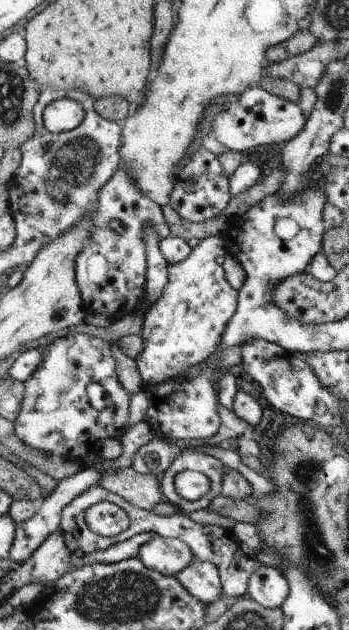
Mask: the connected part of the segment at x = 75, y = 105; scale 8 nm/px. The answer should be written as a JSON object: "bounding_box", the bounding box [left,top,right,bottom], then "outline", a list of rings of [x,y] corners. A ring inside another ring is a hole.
{"bounding_box":[45,95,87,134],"outline":[[[74,95],[53,102],[45,113],[45,122],[55,134],[71,132],[79,128],[87,116],[85,106]]]}

